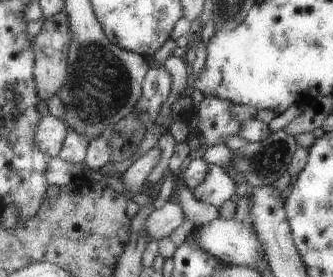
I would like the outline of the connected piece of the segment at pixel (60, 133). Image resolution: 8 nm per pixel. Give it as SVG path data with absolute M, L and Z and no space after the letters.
M45 115L36 126L35 143L49 157L59 155L69 127L55 116Z

